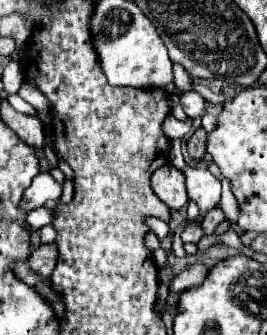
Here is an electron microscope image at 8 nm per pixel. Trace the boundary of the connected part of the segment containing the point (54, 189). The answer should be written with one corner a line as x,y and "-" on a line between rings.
39,173
33,179
33,183
25,189
21,207
25,211
33,211
37,207
43,207
47,201
59,201
59,197
61,197
61,185
51,177
51,173

